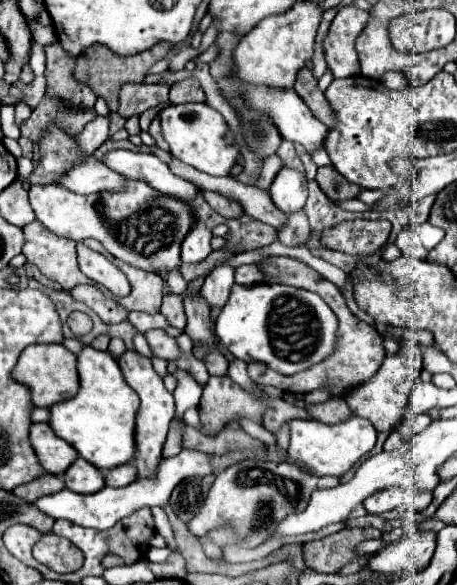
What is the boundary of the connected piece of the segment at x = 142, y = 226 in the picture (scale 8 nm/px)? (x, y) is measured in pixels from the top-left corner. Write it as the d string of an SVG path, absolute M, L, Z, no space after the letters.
M125 179L125 187L121 191L99 191L93 195L73 195L71 191L65 191L57 185L33 185L29 189L29 199L37 219L55 235L73 241L83 241L87 237L97 239L115 259L151 273L171 271L181 265L181 243L191 231L195 215L193 209L187 203L179 201L177 197L163 195L153 187L145 185L143 181L133 181L133 179Z

